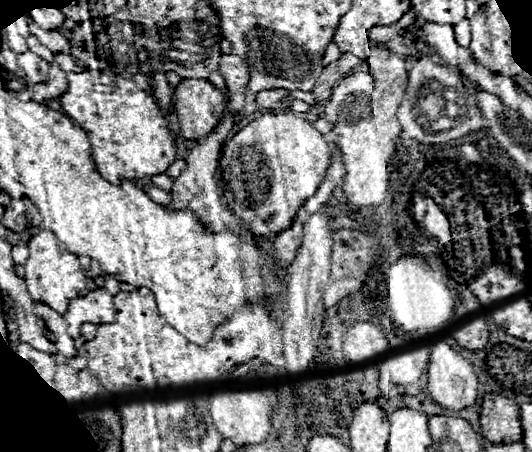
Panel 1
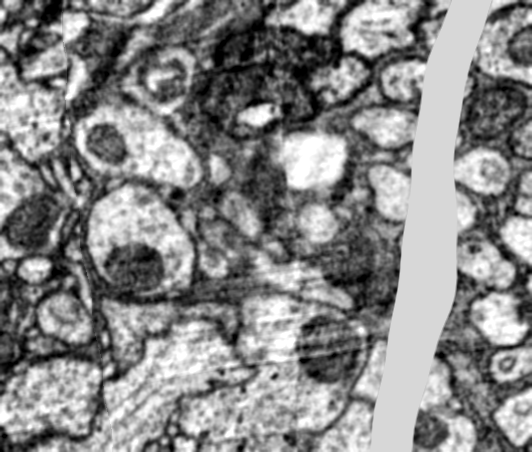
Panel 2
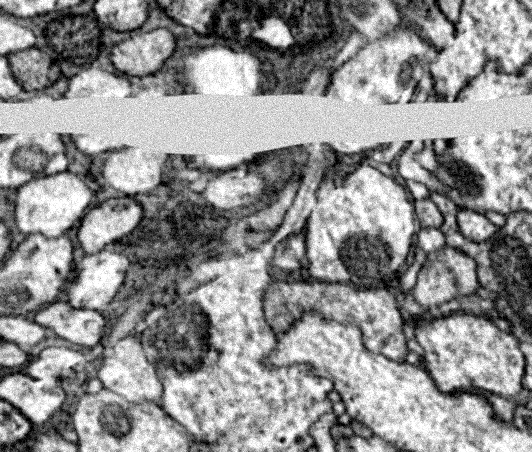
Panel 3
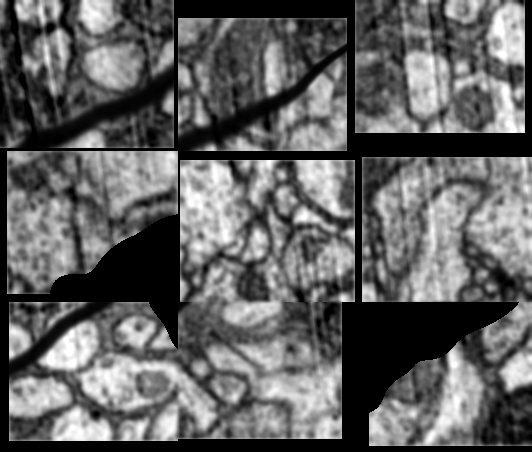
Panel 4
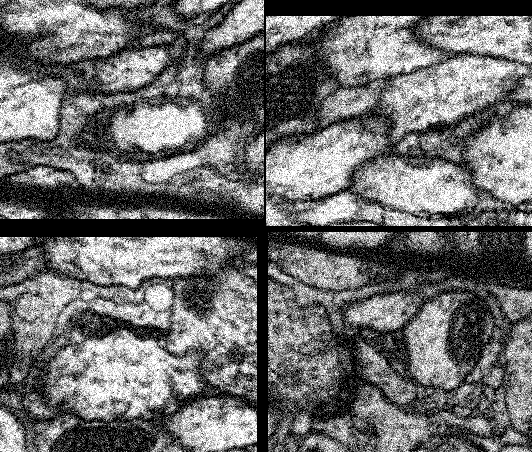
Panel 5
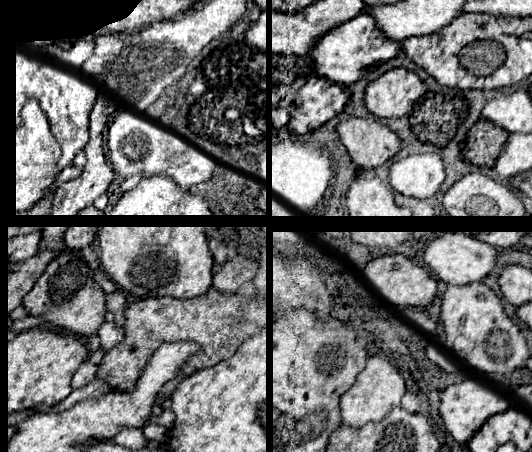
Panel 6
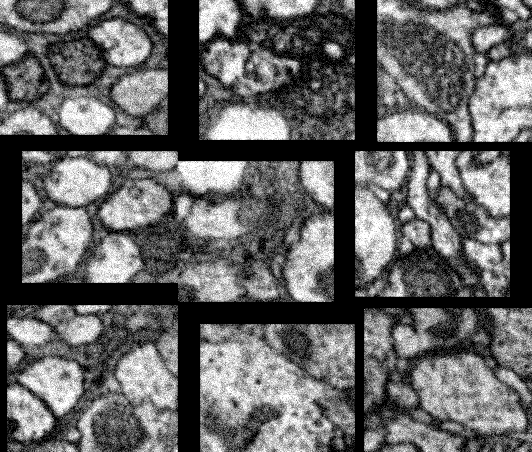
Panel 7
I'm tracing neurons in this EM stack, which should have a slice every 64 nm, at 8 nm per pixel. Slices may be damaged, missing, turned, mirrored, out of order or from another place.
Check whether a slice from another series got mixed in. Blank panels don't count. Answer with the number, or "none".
5

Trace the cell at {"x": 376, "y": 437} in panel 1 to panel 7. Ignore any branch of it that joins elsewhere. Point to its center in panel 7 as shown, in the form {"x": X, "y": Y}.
{"x": 138, "y": 203}

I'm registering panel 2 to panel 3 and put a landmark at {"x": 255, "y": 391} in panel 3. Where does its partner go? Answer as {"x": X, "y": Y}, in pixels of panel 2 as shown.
{"x": 251, "y": 399}

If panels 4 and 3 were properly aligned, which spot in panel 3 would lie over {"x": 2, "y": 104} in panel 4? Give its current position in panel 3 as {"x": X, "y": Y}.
{"x": 264, "y": 2}

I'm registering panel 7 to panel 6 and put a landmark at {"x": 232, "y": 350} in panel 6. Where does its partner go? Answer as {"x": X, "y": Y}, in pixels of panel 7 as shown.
{"x": 305, "y": 366}

